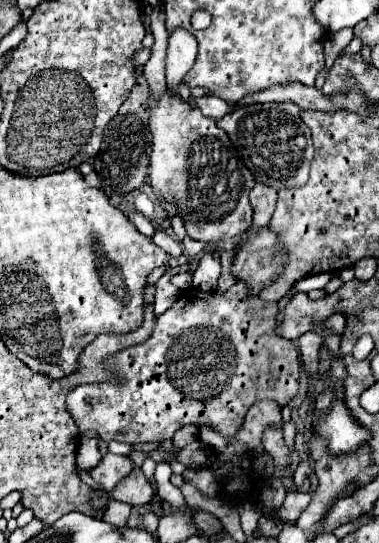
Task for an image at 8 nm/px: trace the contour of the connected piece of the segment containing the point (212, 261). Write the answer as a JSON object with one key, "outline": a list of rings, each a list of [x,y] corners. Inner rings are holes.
{"outline":[[[206,252],[200,260],[198,270],[194,272],[194,287],[202,292],[212,292],[217,289],[218,278],[220,278],[220,258],[212,252]]]}

